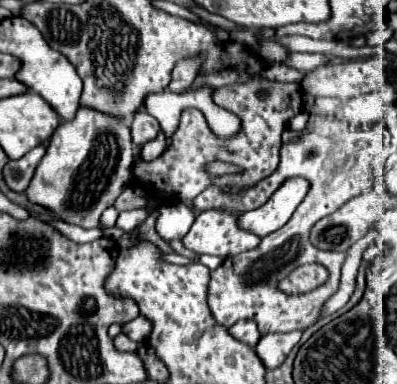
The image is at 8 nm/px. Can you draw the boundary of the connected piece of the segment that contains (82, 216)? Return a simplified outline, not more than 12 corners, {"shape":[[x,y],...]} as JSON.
{"shape":[[80,107],[24,193],[60,221],[100,215],[132,185],[130,129]]}

